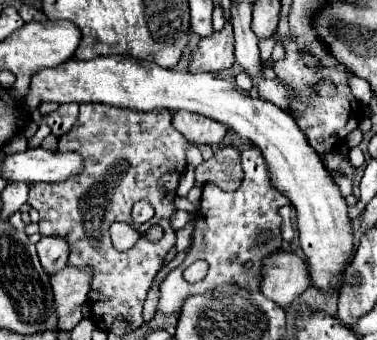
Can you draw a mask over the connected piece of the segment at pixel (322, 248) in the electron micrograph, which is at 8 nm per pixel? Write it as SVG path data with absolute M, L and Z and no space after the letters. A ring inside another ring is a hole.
M125 55L97 57L91 61L71 59L61 67L37 71L31 79L25 107L33 111L43 101L105 103L141 113L155 109L169 109L171 113L189 111L227 125L239 137L249 139L261 149L275 187L291 199L297 211L299 243L307 255L311 285L321 291L331 291L337 285L339 273L349 263L353 253L353 229L347 215L347 203L331 175L325 171L315 149L307 143L307 137L297 127L295 119L289 117L289 113L281 111L265 99L249 97L233 83L217 75L163 69L151 61Z

